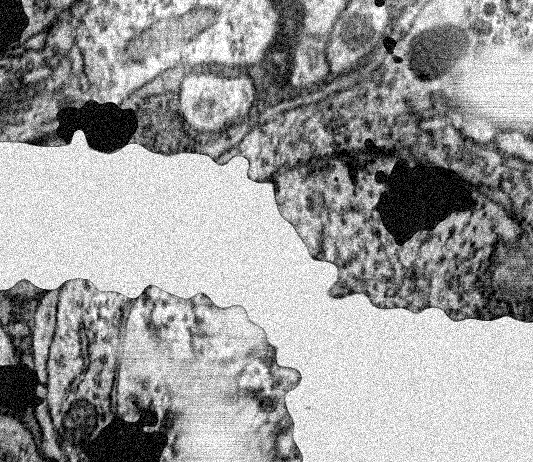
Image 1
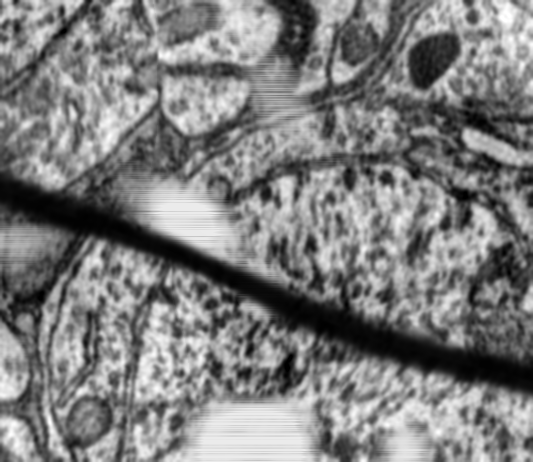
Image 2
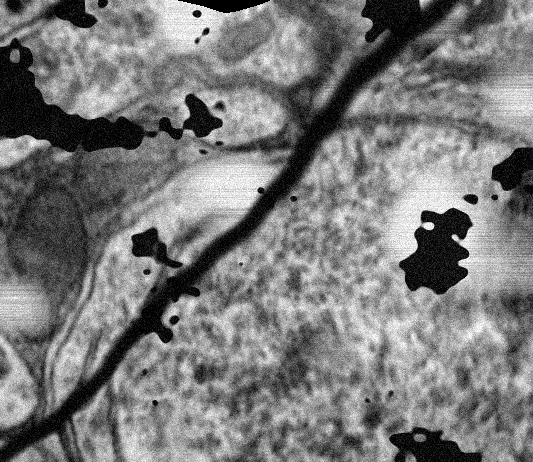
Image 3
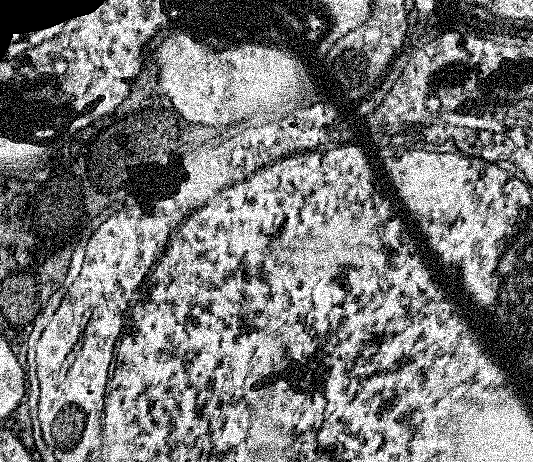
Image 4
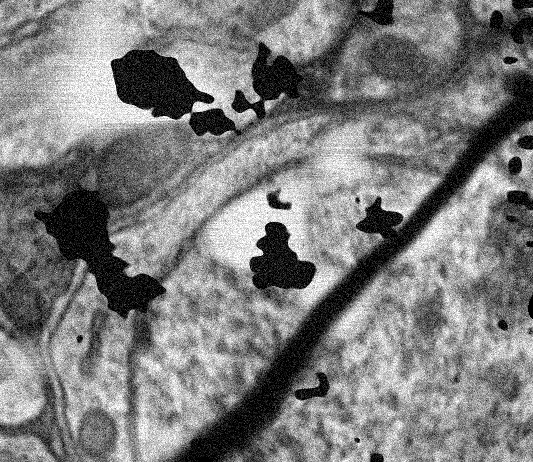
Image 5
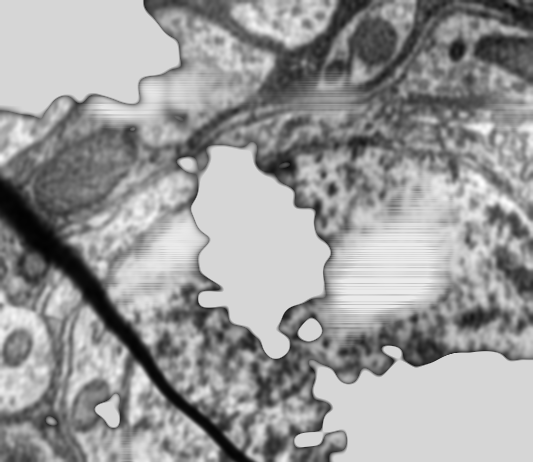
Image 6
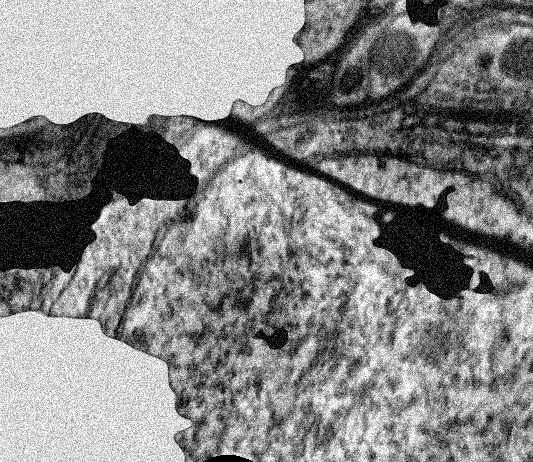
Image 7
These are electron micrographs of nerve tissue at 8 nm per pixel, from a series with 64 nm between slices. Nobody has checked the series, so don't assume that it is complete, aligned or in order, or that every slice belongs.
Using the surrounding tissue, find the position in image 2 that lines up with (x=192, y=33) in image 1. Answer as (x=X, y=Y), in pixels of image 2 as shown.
(x=171, y=37)

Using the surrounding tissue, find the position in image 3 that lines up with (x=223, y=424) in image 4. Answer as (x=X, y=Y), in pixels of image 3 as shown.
(x=201, y=415)

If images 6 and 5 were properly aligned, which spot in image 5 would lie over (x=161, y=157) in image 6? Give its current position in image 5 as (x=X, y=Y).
(x=206, y=148)

